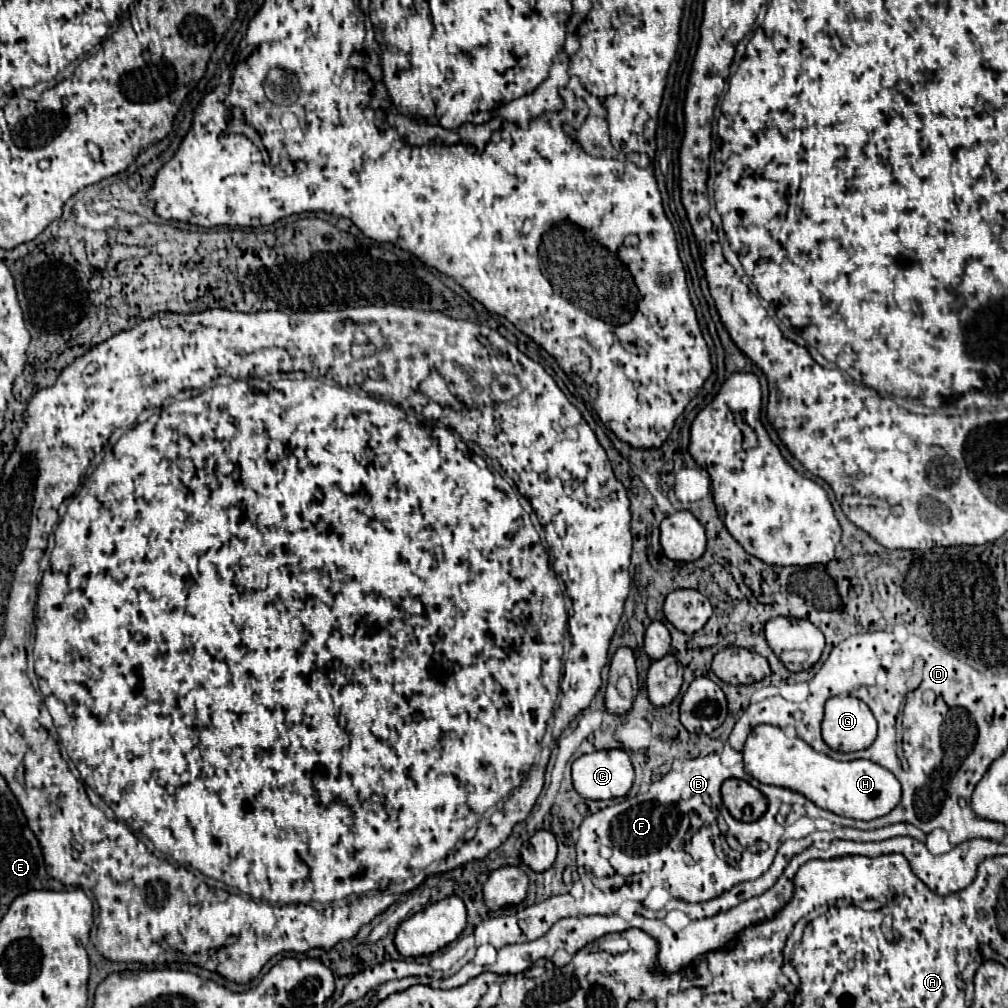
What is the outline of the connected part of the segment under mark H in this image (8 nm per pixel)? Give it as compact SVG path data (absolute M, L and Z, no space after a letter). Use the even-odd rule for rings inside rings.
M756 725L746 739L742 755L746 773L756 781L798 791L818 807L844 817L866 821L882 817L890 813L902 797L898 779L878 763L866 759L836 761L824 753L814 751L800 737L786 737L784 731L774 725Z

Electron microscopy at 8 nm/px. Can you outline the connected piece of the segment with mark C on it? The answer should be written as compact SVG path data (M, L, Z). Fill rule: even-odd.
M624 749L596 751L572 763L572 781L584 799L626 797L634 781L634 769Z

